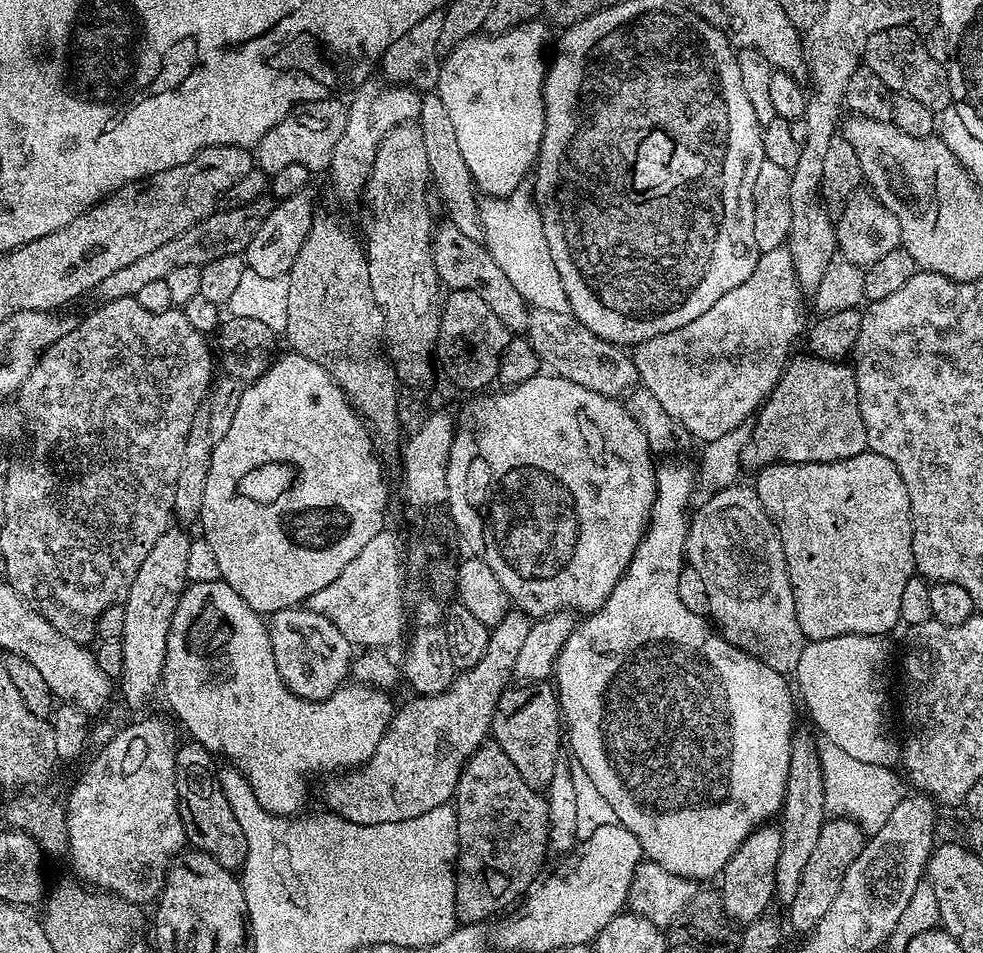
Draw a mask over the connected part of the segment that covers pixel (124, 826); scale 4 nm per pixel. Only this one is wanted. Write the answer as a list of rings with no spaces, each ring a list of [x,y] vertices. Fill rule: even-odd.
[[[140,720],[129,728],[124,728],[113,740],[104,744],[104,749],[93,758],[88,764],[88,769],[81,774],[72,790],[72,794],[66,799],[66,811],[68,813],[68,851],[67,859],[72,859],[72,868],[77,877],[85,885],[93,889],[110,892],[121,900],[128,900],[132,904],[148,906],[159,897],[160,891],[164,888],[164,879],[172,861],[185,851],[186,841],[184,839],[184,827],[182,826],[182,814],[178,806],[178,790],[176,789],[176,750],[178,739],[172,733],[172,728],[164,720]]]

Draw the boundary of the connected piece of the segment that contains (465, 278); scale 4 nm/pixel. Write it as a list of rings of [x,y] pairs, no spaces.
[[[447,222],[441,223],[432,233],[432,257],[434,258],[434,270],[438,274],[441,285],[445,289],[474,288],[482,302],[502,318],[502,322],[512,334],[524,334],[528,330],[529,304],[524,301],[522,294],[514,290],[510,278],[502,274],[498,262],[488,253],[487,248],[479,240],[466,238],[458,226]]]

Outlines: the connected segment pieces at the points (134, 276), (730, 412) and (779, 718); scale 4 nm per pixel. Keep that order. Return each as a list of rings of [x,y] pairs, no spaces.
[[[265,194],[254,202],[237,208],[225,207],[223,210],[211,212],[202,222],[190,226],[190,230],[178,234],[178,238],[170,238],[170,242],[150,250],[150,254],[145,254],[143,258],[130,262],[130,266],[122,266],[122,270],[117,270],[107,278],[102,278],[102,282],[98,282],[98,286],[94,289],[95,295],[100,295],[99,299],[104,302],[130,298],[136,296],[139,290],[150,282],[165,280],[171,272],[178,270],[178,266],[203,266],[214,262],[214,258],[241,255],[248,249],[254,234],[258,234],[258,226],[266,222],[273,207],[273,197]]]
[[[787,247],[760,253],[754,274],[750,274],[742,286],[734,286],[730,294],[722,294],[702,318],[694,318],[687,326],[678,326],[678,330],[670,330],[670,334],[658,334],[658,338],[650,338],[631,349],[639,383],[658,398],[662,410],[682,425],[693,441],[707,442],[730,434],[730,430],[755,417],[788,367],[792,343],[799,336],[801,339],[806,328],[803,300],[806,296],[800,291]]]
[[[672,458],[669,464],[660,464],[656,469],[656,497],[652,507],[652,517],[648,519],[648,527],[636,548],[624,577],[614,586],[610,598],[597,612],[585,615],[572,629],[566,638],[562,650],[558,654],[558,662],[554,673],[554,687],[560,698],[562,724],[566,729],[566,744],[572,747],[576,755],[575,763],[579,771],[590,774],[590,782],[600,791],[602,798],[610,802],[616,815],[616,823],[621,824],[634,838],[638,838],[640,851],[649,860],[653,860],[662,870],[670,870],[670,874],[680,874],[682,878],[697,882],[708,882],[711,876],[719,877],[724,871],[726,862],[742,846],[742,842],[750,833],[777,815],[784,807],[786,782],[790,774],[790,742],[797,727],[796,708],[792,705],[794,692],[786,681],[785,673],[770,670],[758,658],[738,650],[728,639],[705,617],[686,610],[682,598],[678,598],[678,574],[686,567],[684,543],[688,537],[688,522],[690,519],[688,503],[694,492],[694,468],[683,464],[680,458]]]

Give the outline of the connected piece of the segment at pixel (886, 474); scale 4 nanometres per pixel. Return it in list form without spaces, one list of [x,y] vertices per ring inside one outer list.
[[[874,451],[863,452],[854,458],[836,460],[832,464],[771,464],[762,471],[755,473],[754,487],[766,514],[774,523],[782,538],[782,550],[788,567],[790,586],[794,594],[794,610],[798,618],[798,626],[802,630],[805,641],[821,640],[822,638],[838,638],[846,634],[859,636],[887,637],[888,631],[895,624],[901,623],[902,593],[906,582],[916,572],[914,550],[912,549],[912,515],[910,514],[910,494],[906,494],[906,482],[902,482],[902,474],[882,454]]]

